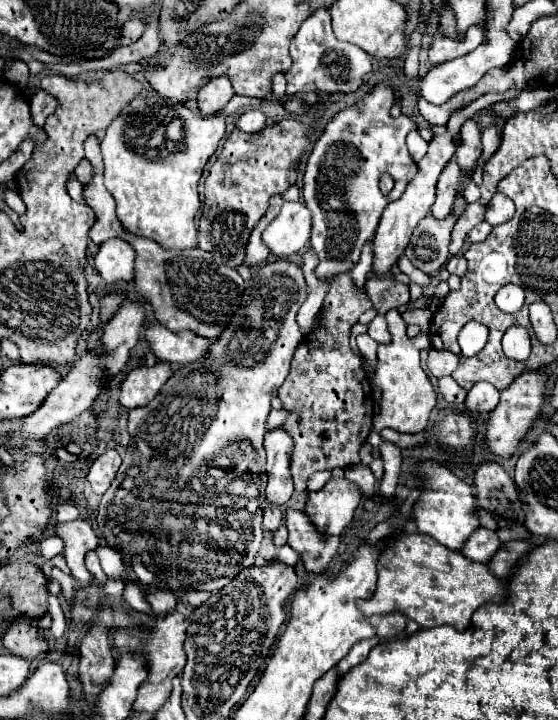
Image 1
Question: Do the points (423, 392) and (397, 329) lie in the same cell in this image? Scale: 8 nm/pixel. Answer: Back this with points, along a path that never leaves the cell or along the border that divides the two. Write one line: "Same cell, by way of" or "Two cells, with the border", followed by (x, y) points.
Same cell, by way of (408, 361)

